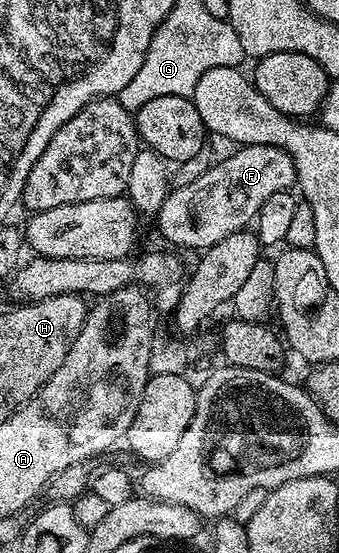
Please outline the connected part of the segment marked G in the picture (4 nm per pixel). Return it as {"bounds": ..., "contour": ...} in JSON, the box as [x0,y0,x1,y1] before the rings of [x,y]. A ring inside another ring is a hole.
{"bounds":[120,43,221,113],"contour":[[[151,43],[145,52],[143,65],[120,91],[120,104],[136,113],[155,97],[183,96],[190,98],[203,73],[221,68],[221,43]]]}

